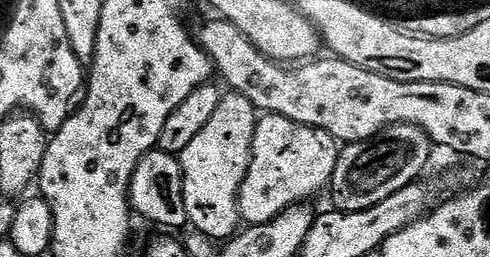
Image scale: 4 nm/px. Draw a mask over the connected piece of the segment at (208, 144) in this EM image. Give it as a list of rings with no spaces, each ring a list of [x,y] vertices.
[[[224,93],[209,124],[177,155],[185,176],[187,221],[198,233],[212,240],[230,240],[241,229],[239,193],[249,172],[256,121],[255,106],[245,96]]]

